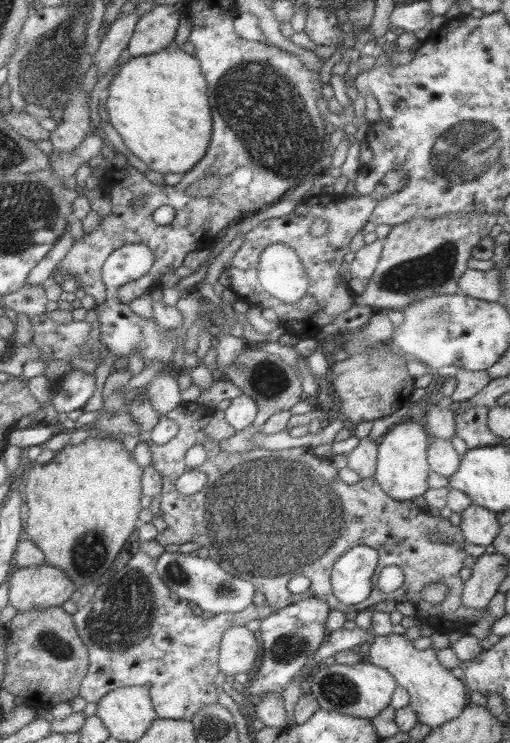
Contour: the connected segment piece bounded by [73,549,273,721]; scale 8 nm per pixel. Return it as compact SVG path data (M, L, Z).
M139 549L118 574L108 576L99 585L87 605L73 614L74 624L89 650L88 674L81 683L80 694L87 702L97 703L105 694L120 687L148 686L156 715L159 718L192 721L196 712L218 701L221 689L214 683L219 667L222 637L233 626L247 625L250 620L268 618L273 613L269 604L247 606L237 613L217 615L194 614L189 600L180 598L158 576L157 558Z

